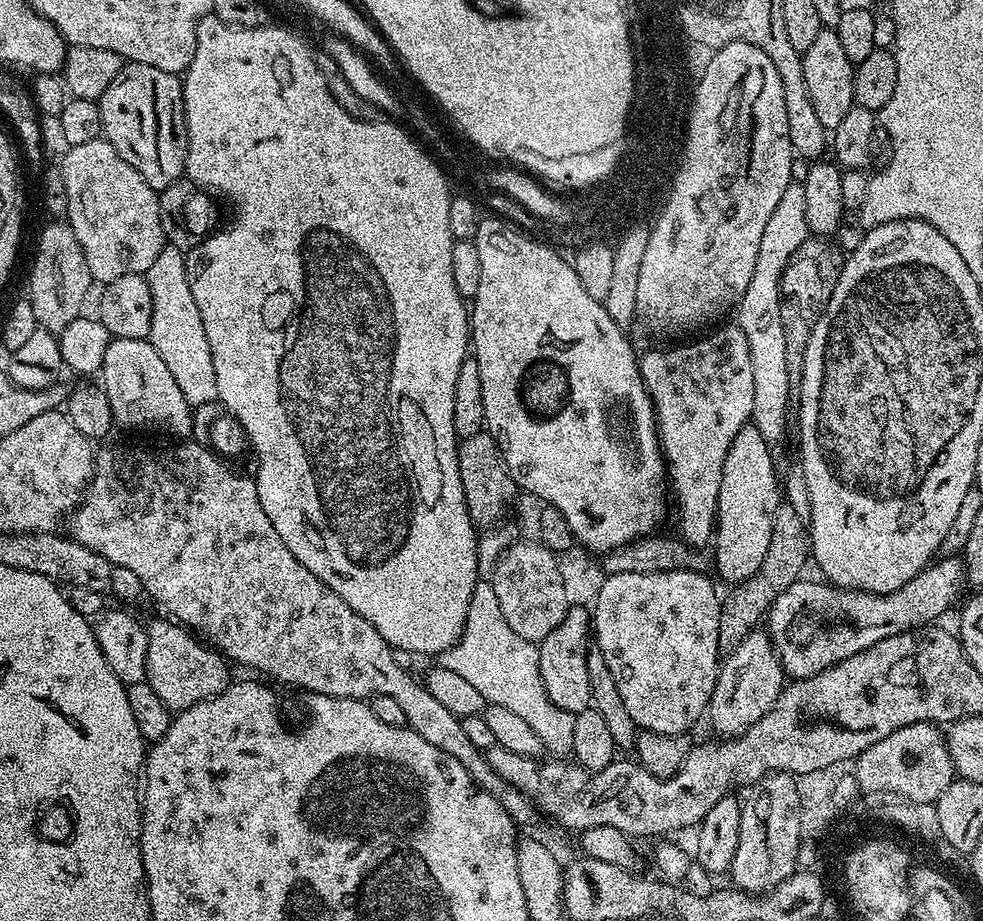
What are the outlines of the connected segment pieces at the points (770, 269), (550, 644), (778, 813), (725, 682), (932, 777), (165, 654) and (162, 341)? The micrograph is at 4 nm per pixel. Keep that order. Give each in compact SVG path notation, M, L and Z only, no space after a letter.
M793 182L786 186L774 214L770 214L766 222L762 242L758 242L758 258L754 274L750 277L750 286L746 286L746 294L742 294L734 315L742 334L746 334L746 342L750 342L750 366L754 370L754 410L750 422L772 446L776 446L788 428L788 395L794 392L786 370L786 338L782 334L780 317L780 279L794 250L798 250L798 246L802 246L809 236L804 185Z
M569 607L566 618L546 634L544 640L539 641L540 649L540 673L542 674L542 686L546 686L546 694L550 694L550 702L562 710L573 714L581 712L583 708L589 707L592 702L590 694L590 673L586 671L586 658L590 647L590 629L592 628L592 618L589 609Z
M769 772L747 785L748 797L743 797L740 806L738 850L730 869L731 883L741 892L767 894L797 871L802 847L802 813L796 779L787 772Z
M764 630L748 633L738 646L723 657L720 673L712 691L712 701L708 703L707 719L712 719L712 728L721 732L721 737L741 736L758 718L762 718L774 706L774 702L784 691L786 673L780 665L772 638Z
M914 722L894 730L894 734L874 742L856 759L857 786L861 793L890 792L901 800L935 804L936 799L954 779L952 759L948 753L945 733L935 724Z
M172 618L163 619L147 625L144 674L150 690L154 690L154 694L158 694L158 698L162 698L162 702L173 713L183 712L198 702L222 694L230 683L229 661L215 647L207 643L199 644L195 640L197 637L185 625Z
M165 243L162 254L154 258L154 266L146 274L150 286L150 296L154 298L154 318L150 324L148 339L154 350L162 357L162 362L170 369L170 374L182 390L182 398L190 406L202 402L217 402L218 378L214 378L214 358L210 354L210 342L206 342L206 326L202 326L202 314L194 303L190 282L186 282L185 253L173 244Z

